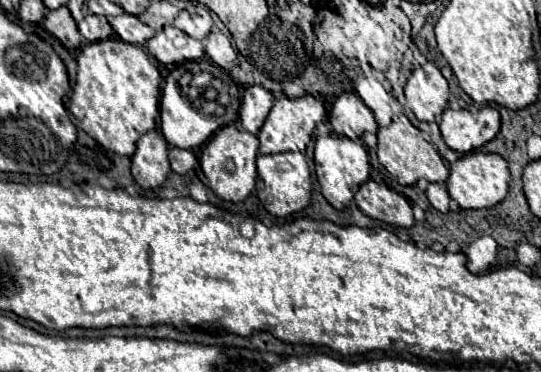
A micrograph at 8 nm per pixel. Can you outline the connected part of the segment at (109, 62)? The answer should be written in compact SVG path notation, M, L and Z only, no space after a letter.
M119 39L87 43L79 55L77 83L69 111L77 119L77 125L105 149L131 157L139 137L157 125L161 95L161 75L157 67L141 47Z

